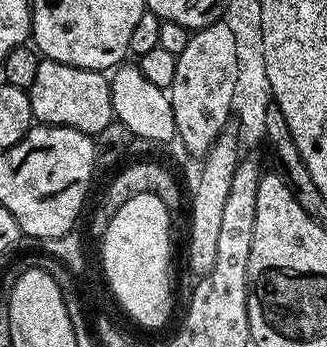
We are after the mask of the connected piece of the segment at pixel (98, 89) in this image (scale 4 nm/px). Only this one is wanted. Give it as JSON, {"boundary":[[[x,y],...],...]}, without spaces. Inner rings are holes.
{"boundary":[[[42,58],[36,68],[36,80],[32,80],[28,93],[35,119],[47,126],[67,126],[93,136],[115,121],[110,78],[101,70],[69,66],[54,62],[51,58]]]}

